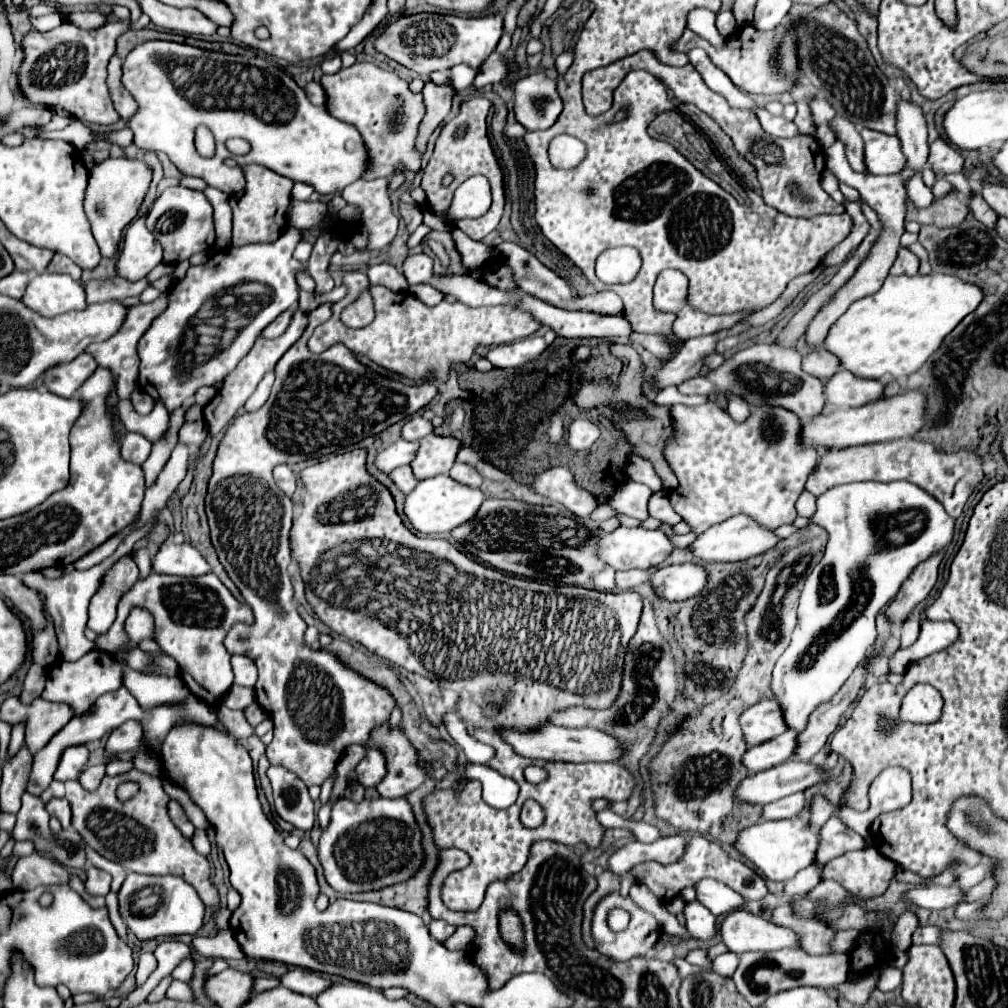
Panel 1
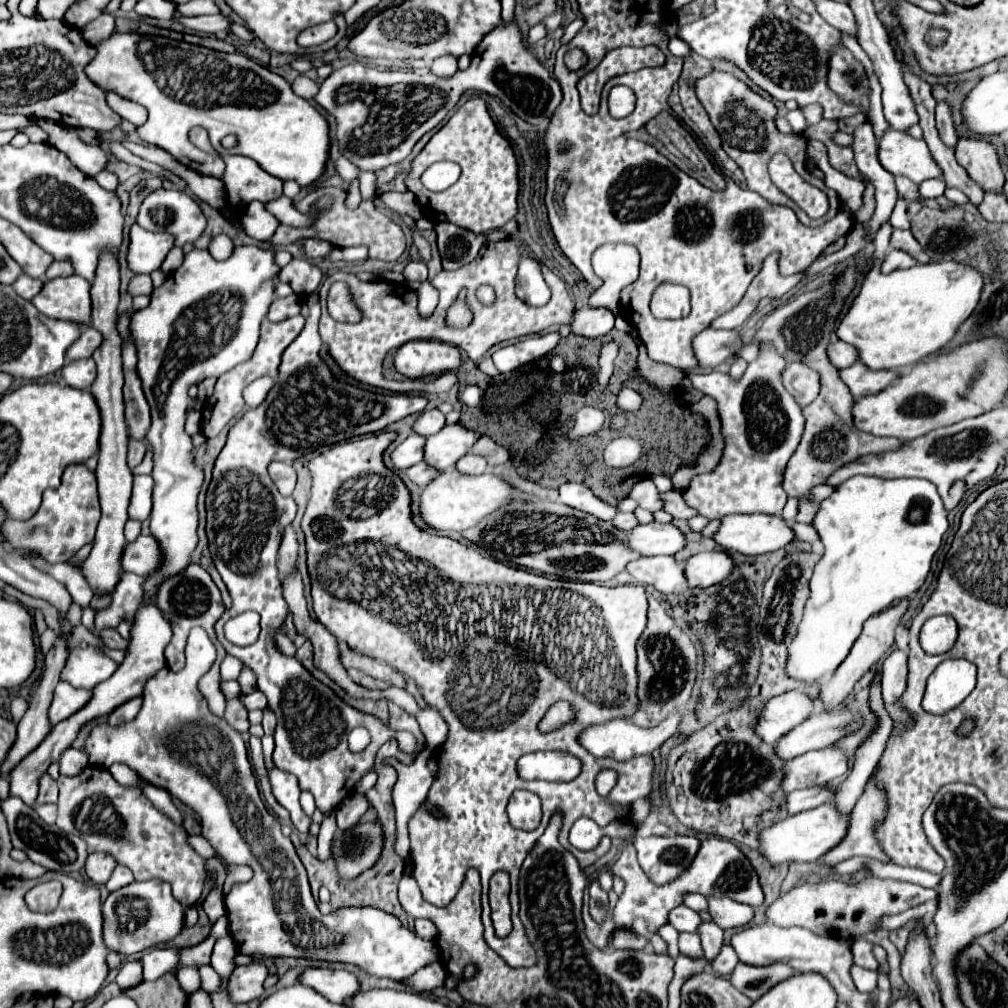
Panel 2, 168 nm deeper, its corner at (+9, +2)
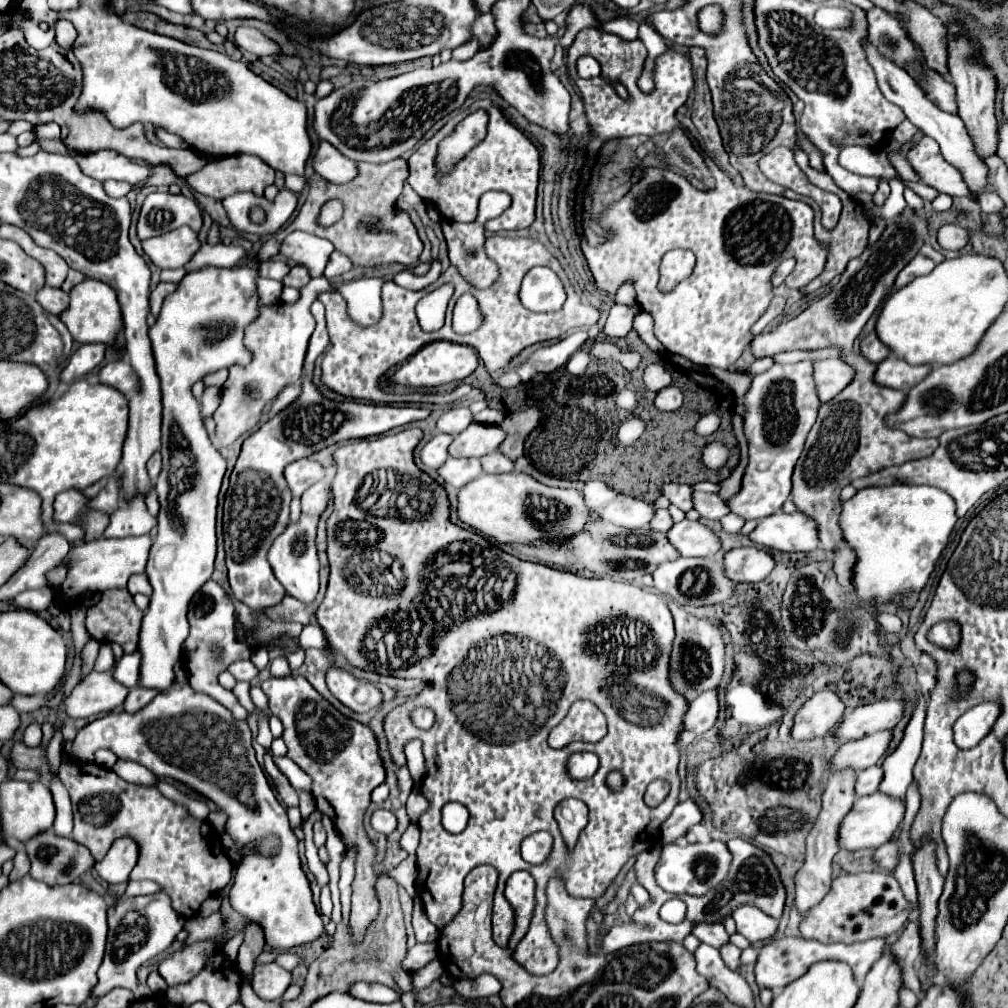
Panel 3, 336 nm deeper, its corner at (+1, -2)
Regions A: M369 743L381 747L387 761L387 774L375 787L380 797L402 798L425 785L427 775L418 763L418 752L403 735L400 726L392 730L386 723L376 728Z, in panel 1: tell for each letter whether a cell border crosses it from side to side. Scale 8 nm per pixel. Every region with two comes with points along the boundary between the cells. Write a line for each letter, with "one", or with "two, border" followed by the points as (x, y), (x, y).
A: one

